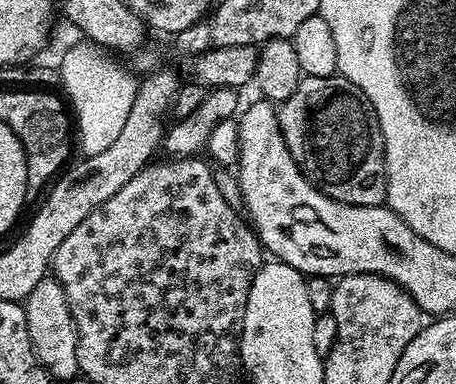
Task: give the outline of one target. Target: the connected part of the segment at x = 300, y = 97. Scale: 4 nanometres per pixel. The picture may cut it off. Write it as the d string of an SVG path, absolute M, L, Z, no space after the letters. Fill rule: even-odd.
M339 76L303 77L302 83L278 107L278 123L284 136L284 144L288 144L288 152L292 152L292 160L302 170L302 174L317 190L323 190L332 200L340 200L344 204L357 206L381 206L386 200L386 153L384 152L384 136L380 132L380 124L376 120L376 112L372 104L352 84Z

